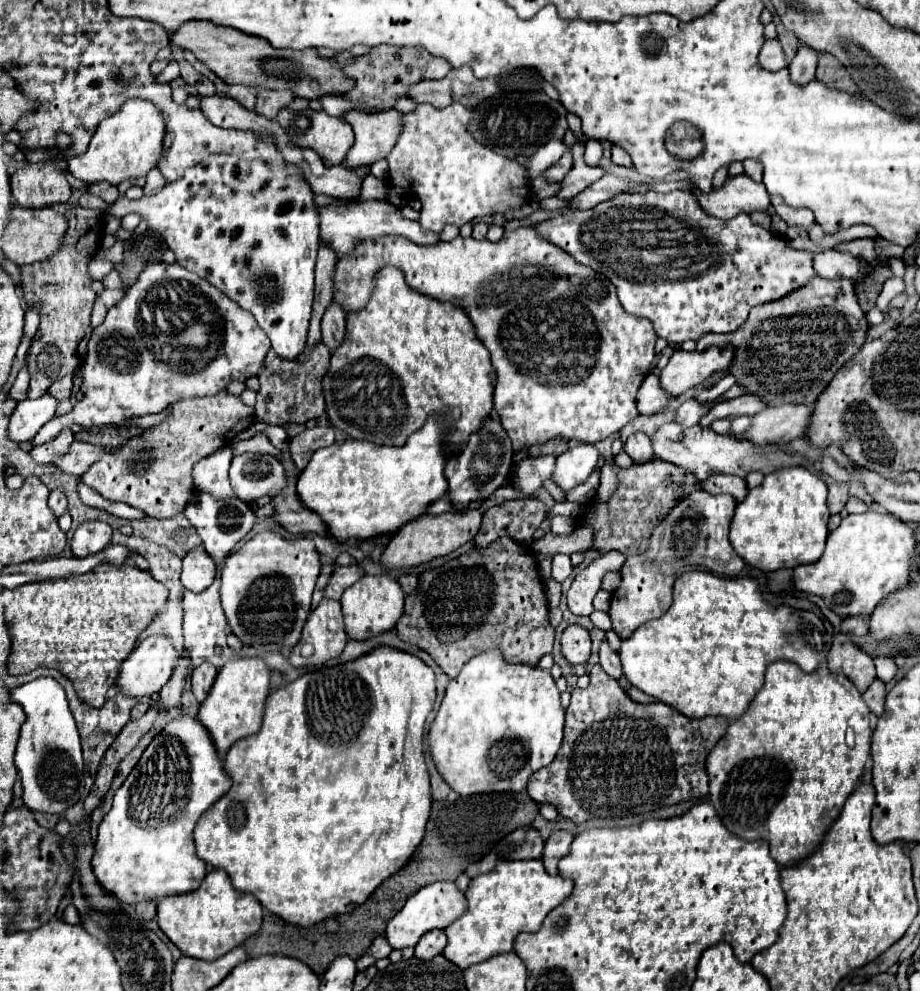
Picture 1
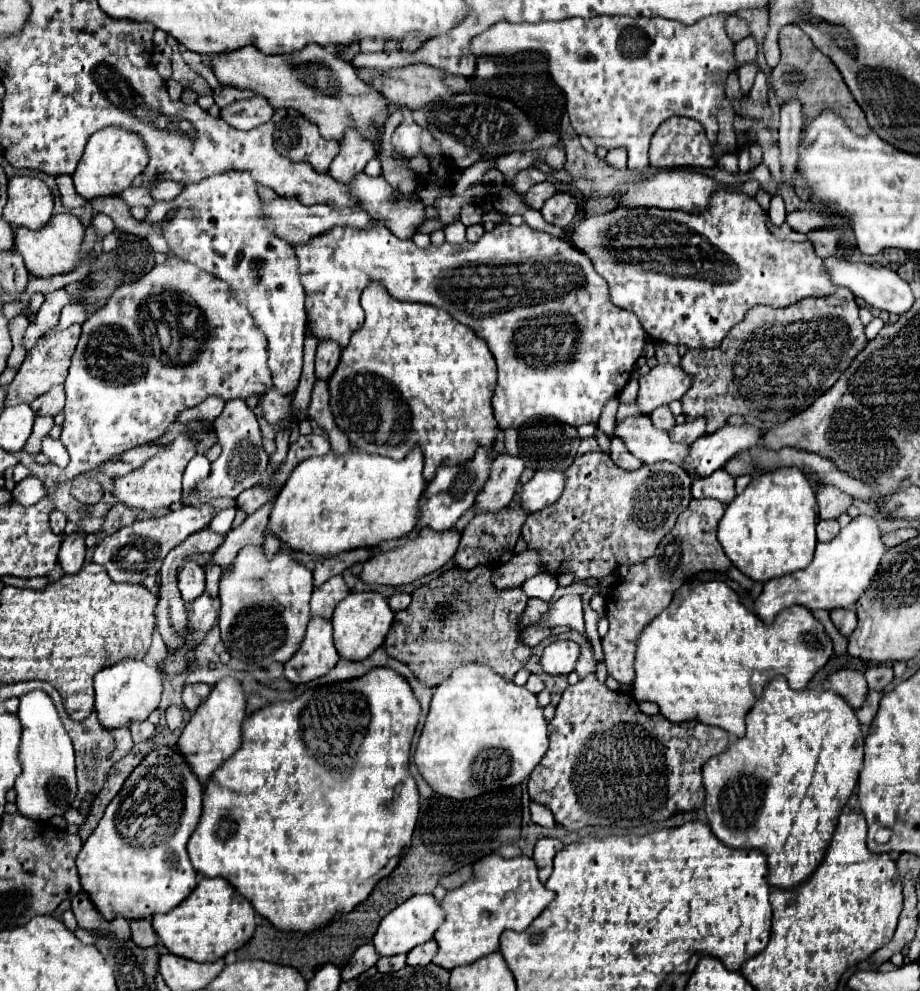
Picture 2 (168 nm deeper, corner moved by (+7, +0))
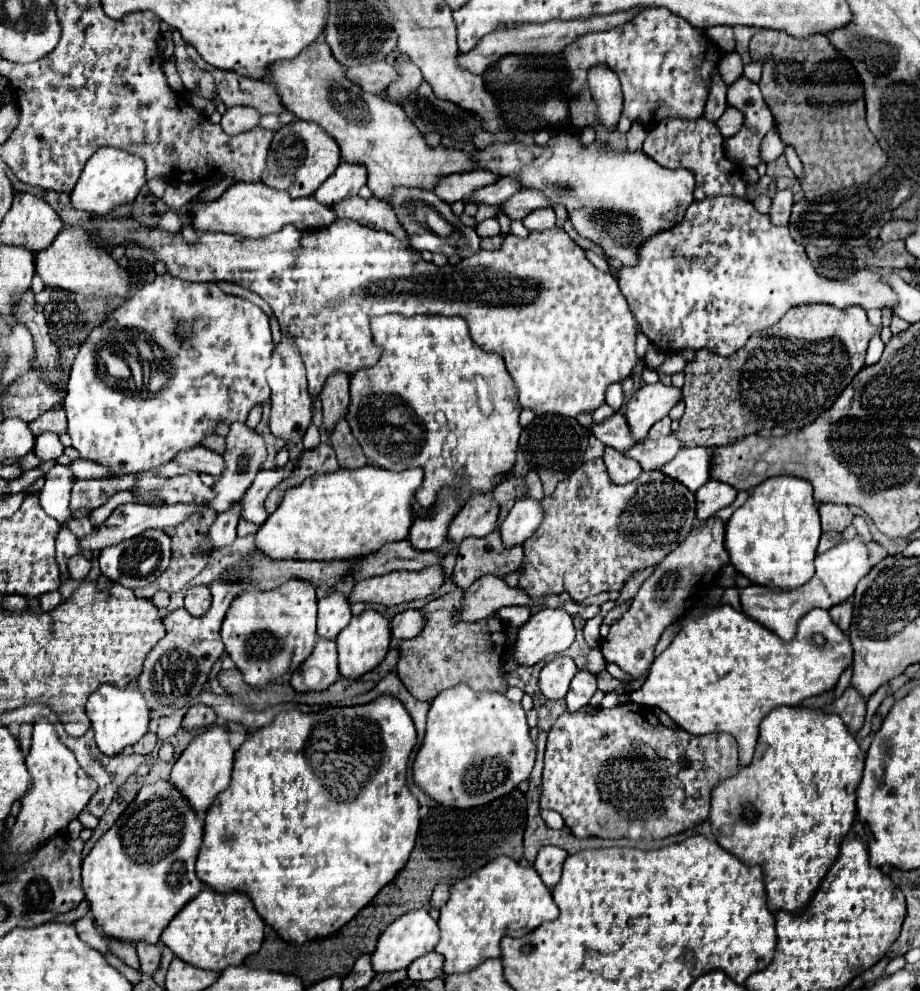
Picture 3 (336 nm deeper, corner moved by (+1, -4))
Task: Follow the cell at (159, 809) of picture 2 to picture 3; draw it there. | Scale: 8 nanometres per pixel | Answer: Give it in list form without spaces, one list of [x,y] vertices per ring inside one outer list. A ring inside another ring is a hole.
[[[158,779],[138,791],[136,799],[116,819],[116,823],[96,841],[92,851],[82,863],[82,887],[96,925],[106,937],[122,941],[148,941],[158,943],[164,927],[174,915],[202,891],[202,881],[196,877],[194,865],[202,845],[204,825],[200,815],[188,803],[188,799],[170,783],[170,779]]]

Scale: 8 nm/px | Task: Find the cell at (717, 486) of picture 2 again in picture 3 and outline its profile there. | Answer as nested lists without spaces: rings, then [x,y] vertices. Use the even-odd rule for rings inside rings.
[[[710,479],[710,483],[706,483],[706,487],[700,487],[696,491],[696,515],[698,519],[708,519],[712,517],[716,511],[732,505],[732,501],[736,499],[736,489]]]

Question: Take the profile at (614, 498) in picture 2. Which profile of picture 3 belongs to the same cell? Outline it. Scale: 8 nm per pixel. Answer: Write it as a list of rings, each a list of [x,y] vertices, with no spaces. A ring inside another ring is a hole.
[[[592,459],[592,461],[586,461],[578,471],[574,471],[568,479],[560,481],[556,491],[550,495],[550,497],[544,497],[544,521],[542,525],[538,527],[538,531],[524,541],[524,563],[522,563],[522,579],[520,579],[520,587],[526,589],[526,593],[530,597],[540,597],[544,593],[562,593],[562,591],[568,591],[572,595],[574,601],[584,601],[586,597],[590,595],[596,595],[600,591],[620,591],[622,589],[622,583],[634,573],[634,571],[642,571],[646,567],[652,567],[652,565],[658,565],[670,551],[674,551],[674,547],[678,547],[678,543],[682,543],[682,539],[690,533],[694,521],[696,521],[696,497],[694,493],[682,485],[680,481],[668,477],[668,475],[662,475],[662,471],[644,471],[640,473],[638,479],[630,481],[630,483],[624,483],[624,485],[618,485],[610,479],[606,467],[604,467],[604,461],[602,459]]]

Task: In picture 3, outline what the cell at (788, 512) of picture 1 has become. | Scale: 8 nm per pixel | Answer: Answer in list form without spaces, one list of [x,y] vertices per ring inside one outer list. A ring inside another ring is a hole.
[[[770,477],[758,487],[752,489],[746,503],[732,513],[726,523],[726,551],[730,555],[730,563],[748,577],[756,585],[770,585],[780,589],[796,589],[804,585],[815,573],[814,559],[816,547],[820,539],[820,515],[818,505],[812,497],[812,487],[806,479],[800,477]]]

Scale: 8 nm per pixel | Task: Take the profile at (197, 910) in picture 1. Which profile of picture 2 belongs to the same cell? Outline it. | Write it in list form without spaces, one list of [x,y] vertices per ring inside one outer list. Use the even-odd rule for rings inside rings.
[[[204,877],[178,907],[174,907],[170,913],[156,915],[152,925],[170,953],[208,963],[226,957],[230,951],[240,949],[252,939],[256,929],[256,911],[252,909],[250,901],[244,899],[226,879]]]

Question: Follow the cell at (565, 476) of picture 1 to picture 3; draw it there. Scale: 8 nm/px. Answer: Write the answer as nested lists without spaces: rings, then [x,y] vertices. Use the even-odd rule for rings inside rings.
[[[526,495],[520,497],[512,511],[508,513],[508,517],[502,521],[500,525],[500,533],[502,533],[502,539],[504,539],[504,545],[506,547],[512,547],[512,545],[522,545],[542,523],[542,501]]]

